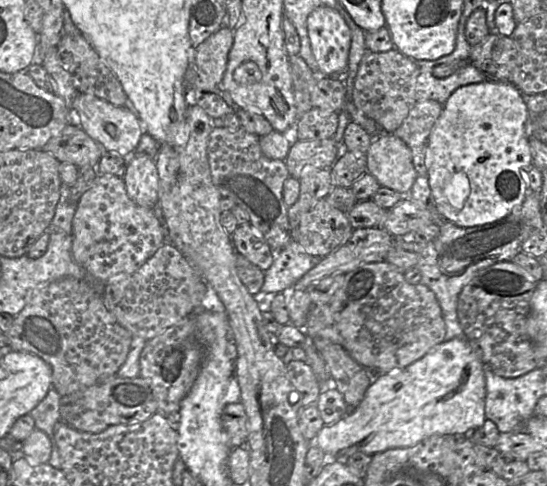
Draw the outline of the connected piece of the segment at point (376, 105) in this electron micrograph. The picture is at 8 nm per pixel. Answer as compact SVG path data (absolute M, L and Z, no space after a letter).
M396 48L379 53L366 51L353 83L351 102L366 117L374 120L383 132L393 133L416 102L418 74L416 62Z

